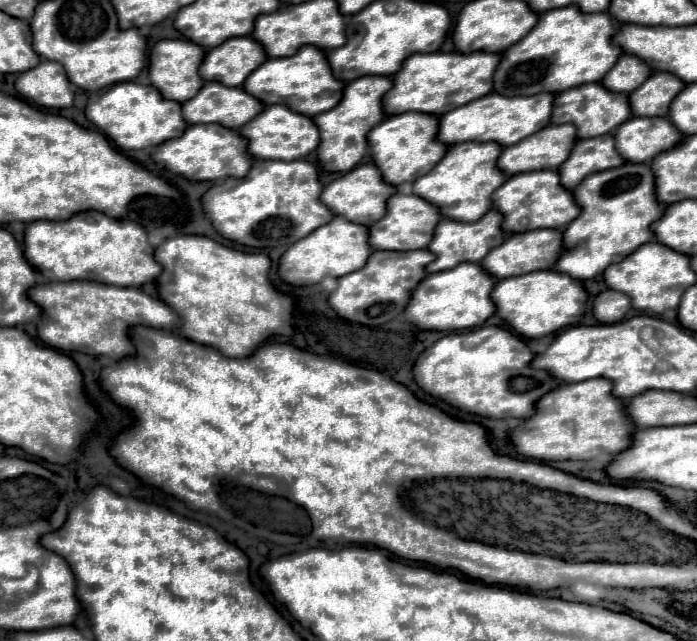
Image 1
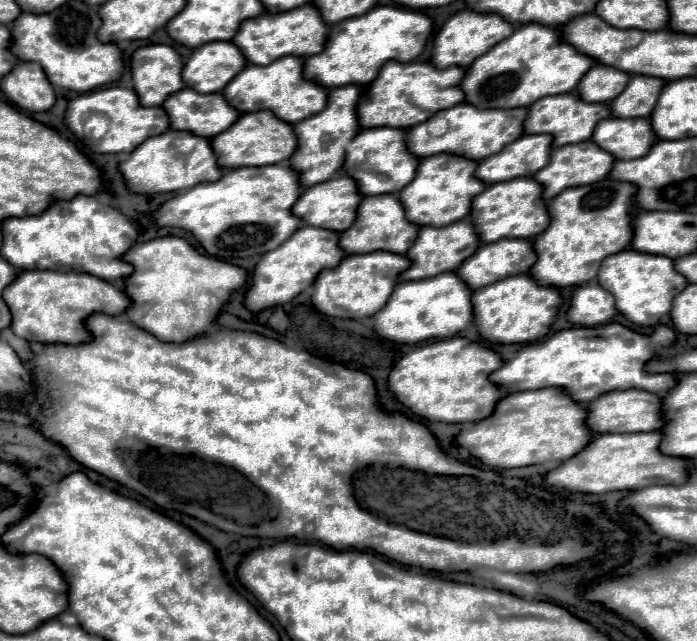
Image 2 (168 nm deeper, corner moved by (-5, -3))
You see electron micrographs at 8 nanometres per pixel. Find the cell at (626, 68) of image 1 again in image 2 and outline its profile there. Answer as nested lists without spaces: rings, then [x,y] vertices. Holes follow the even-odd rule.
[[[594,64],[576,86],[576,96],[586,102],[610,102],[618,96],[630,80],[630,74],[616,68]]]

